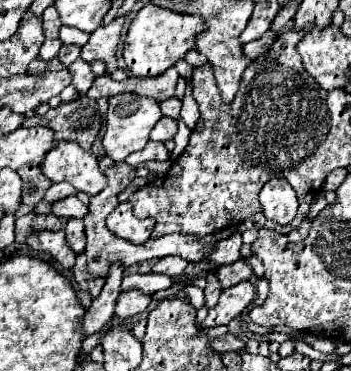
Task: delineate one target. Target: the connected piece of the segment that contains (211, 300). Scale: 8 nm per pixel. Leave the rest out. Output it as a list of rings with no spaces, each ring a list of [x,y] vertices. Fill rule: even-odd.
[[[211,273],[211,275],[207,277],[207,287],[205,287],[205,307],[207,307],[207,309],[213,309],[213,307],[217,305],[219,293],[221,293],[221,285],[219,285],[217,277]]]

